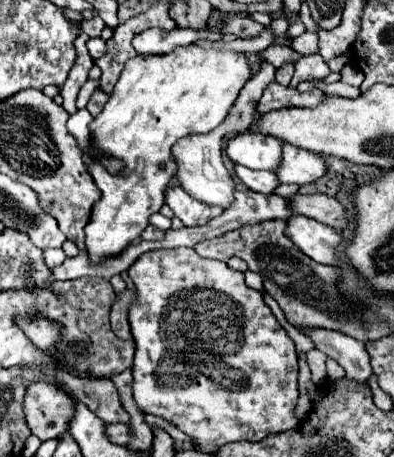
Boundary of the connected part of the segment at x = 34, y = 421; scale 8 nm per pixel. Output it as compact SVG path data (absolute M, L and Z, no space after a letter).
M34 383L24 397L24 413L30 431L40 441L48 441L68 431L74 417L74 401L54 385Z

